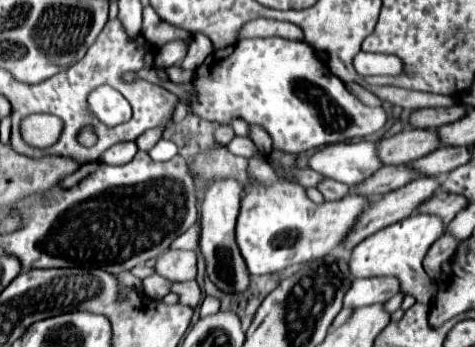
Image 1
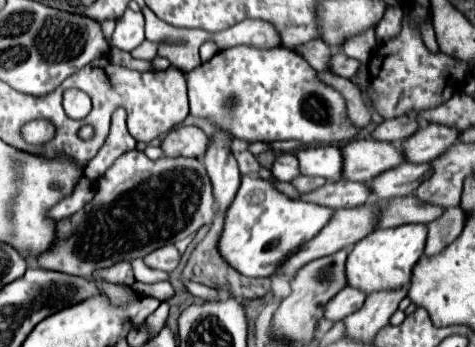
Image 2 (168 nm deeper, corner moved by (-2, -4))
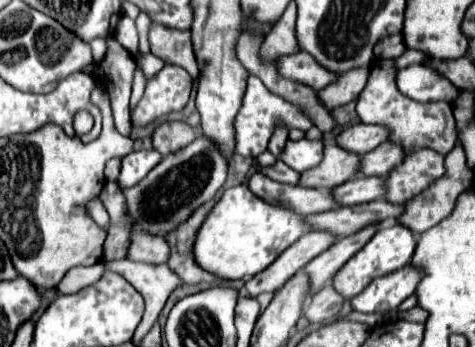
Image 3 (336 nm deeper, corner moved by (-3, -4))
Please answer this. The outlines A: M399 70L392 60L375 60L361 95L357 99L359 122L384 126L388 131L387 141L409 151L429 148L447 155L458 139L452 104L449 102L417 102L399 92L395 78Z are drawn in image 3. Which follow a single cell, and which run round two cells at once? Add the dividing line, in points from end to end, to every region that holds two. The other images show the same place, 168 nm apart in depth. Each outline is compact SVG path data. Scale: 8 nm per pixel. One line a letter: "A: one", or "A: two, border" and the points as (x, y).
A: one

